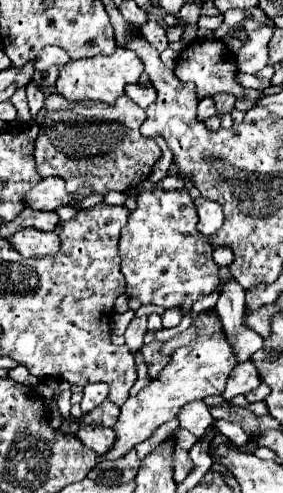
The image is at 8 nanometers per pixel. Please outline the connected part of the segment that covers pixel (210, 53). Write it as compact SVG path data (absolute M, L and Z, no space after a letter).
M196 39L192 45L188 45L182 53L180 53L180 59L176 63L176 77L180 81L192 81L196 85L196 95L198 99L204 99L204 97L214 97L216 93L230 93L236 97L236 109L246 113L254 107L254 103L264 97L262 91L252 91L250 93L250 101L248 101L248 91L236 81L236 75L238 75L238 67L236 67L236 61L232 59L232 63L226 63L226 59L230 57L230 51L228 47L222 43L222 41L216 41L216 39Z

